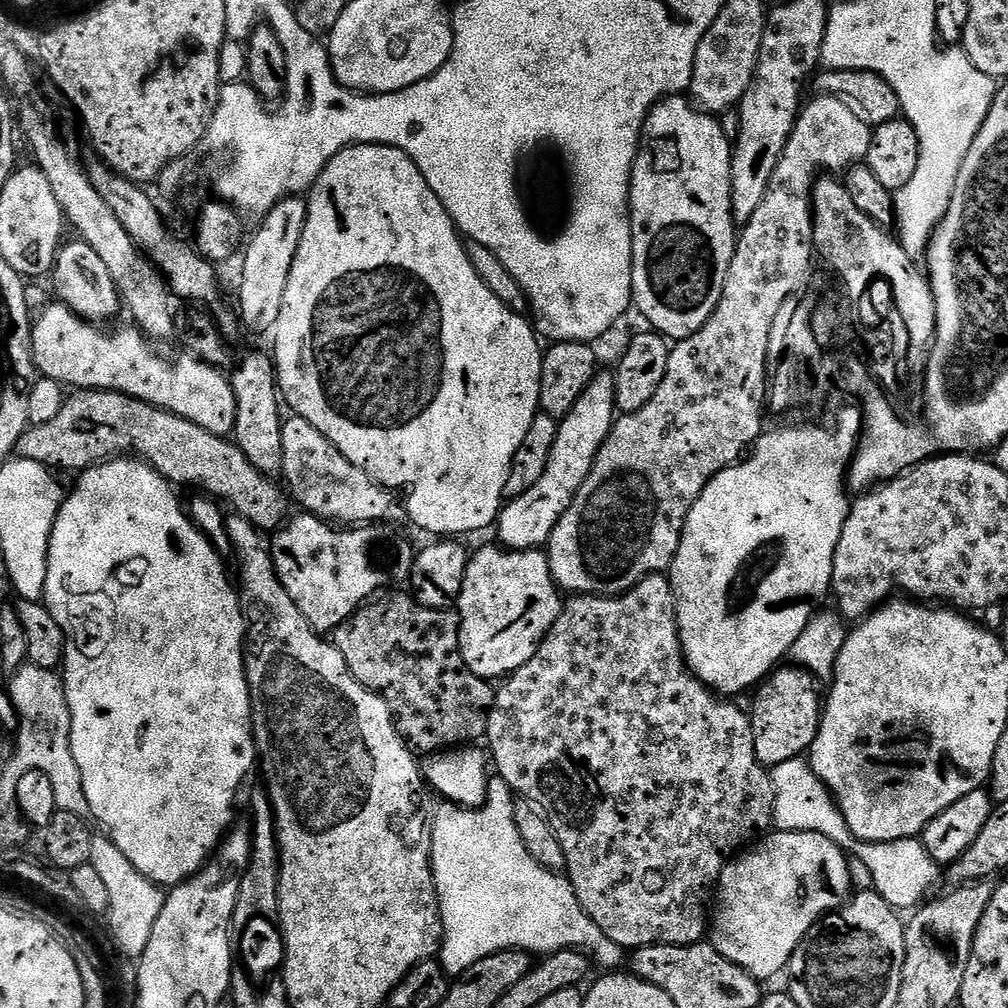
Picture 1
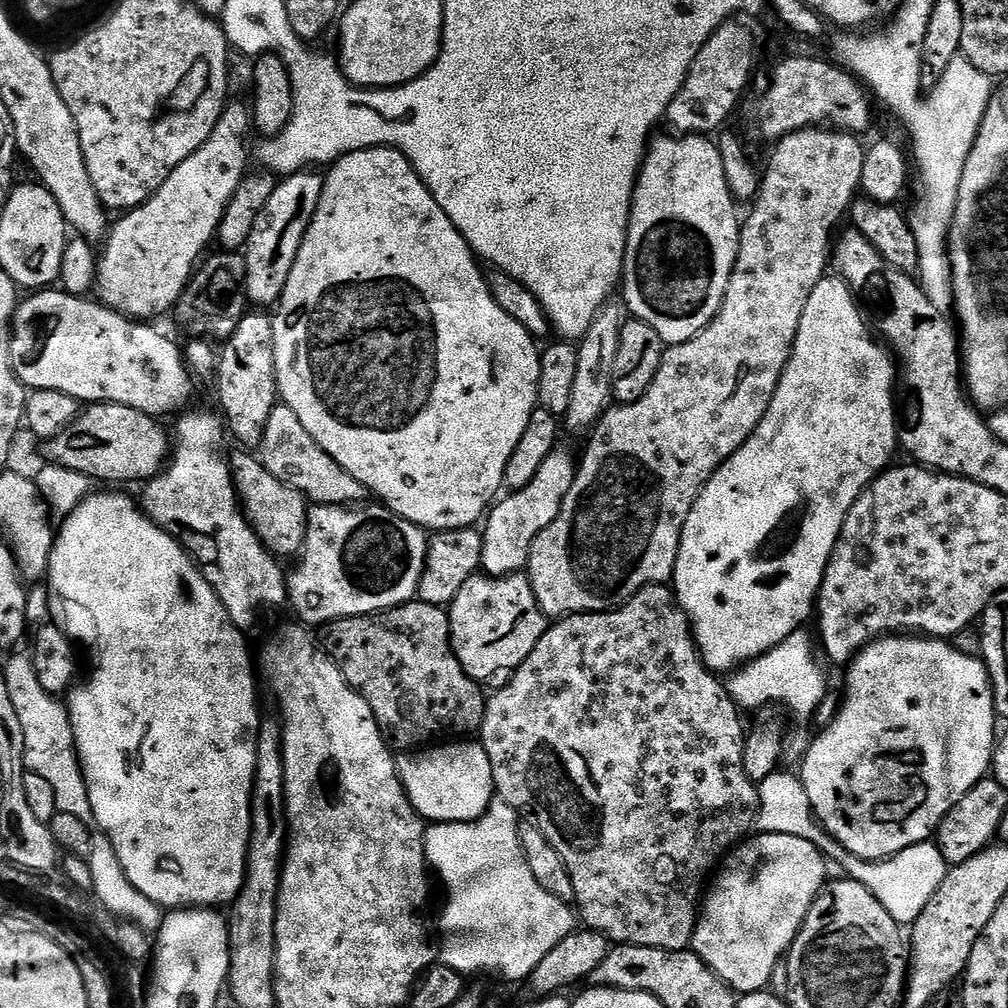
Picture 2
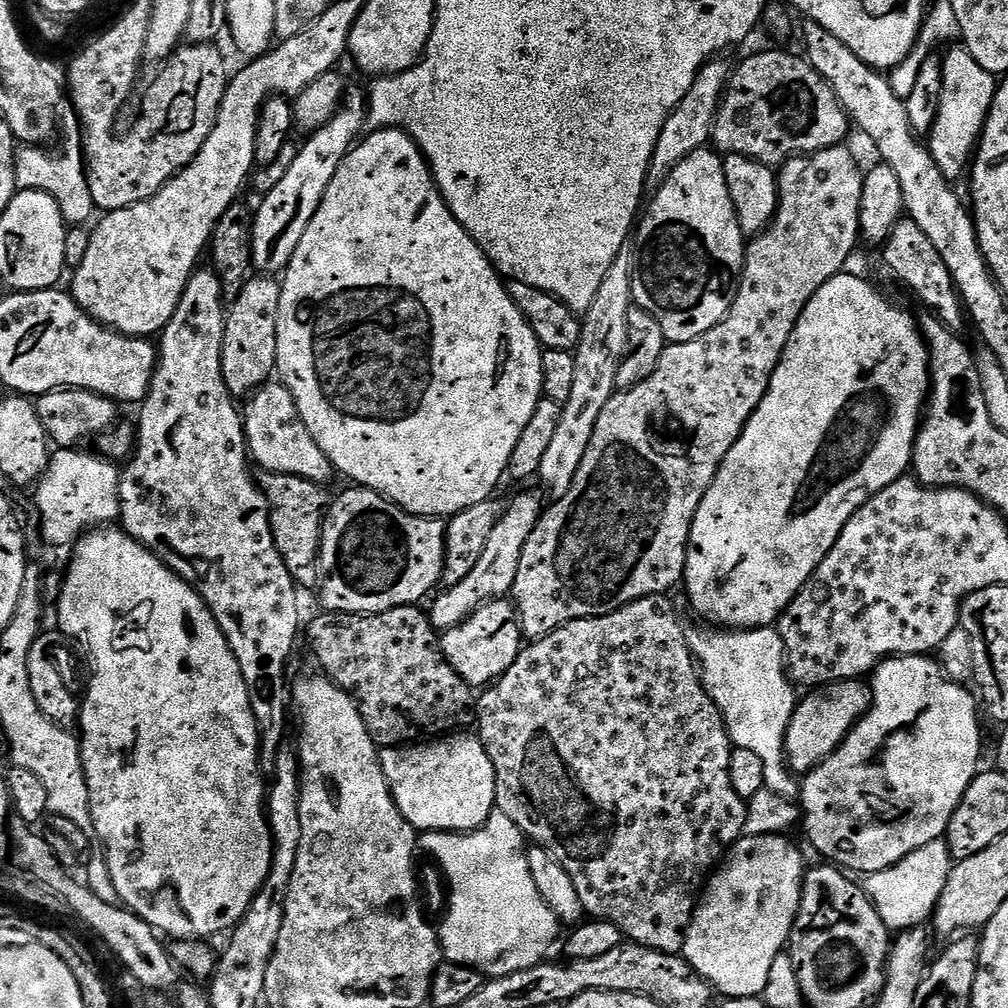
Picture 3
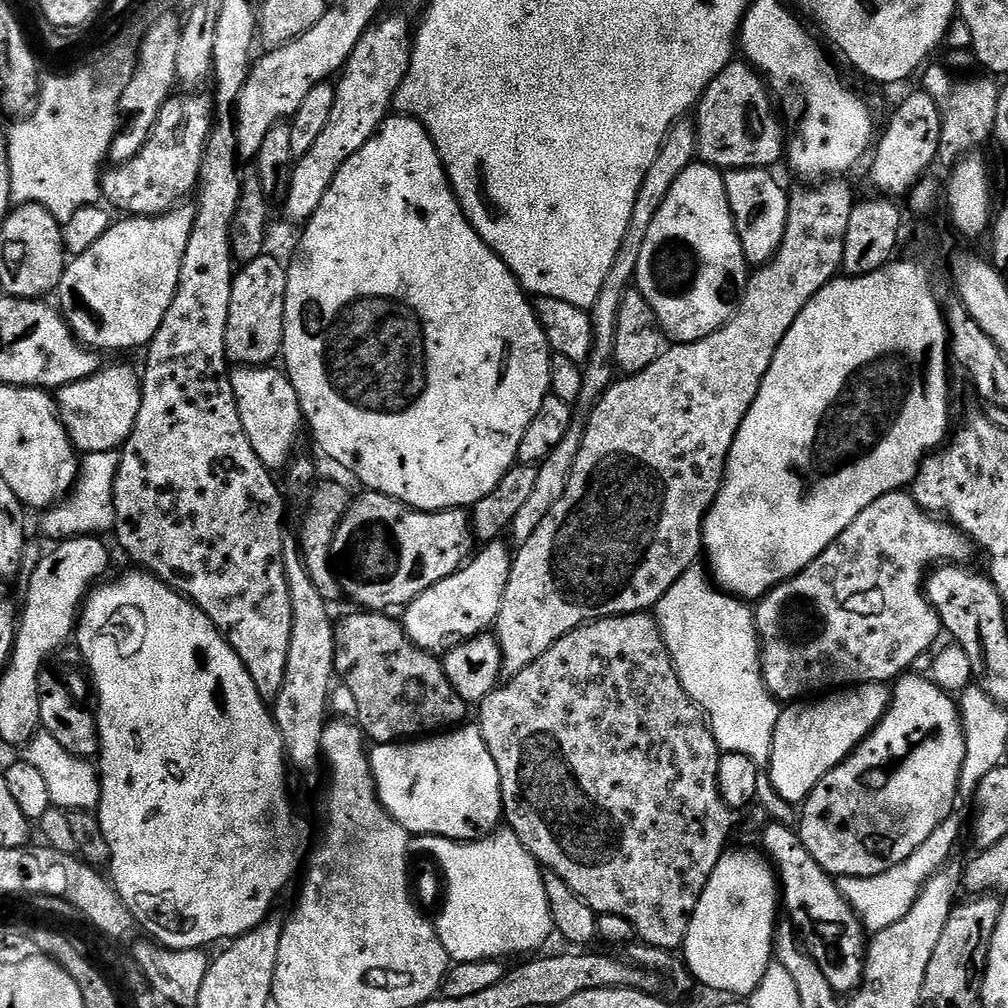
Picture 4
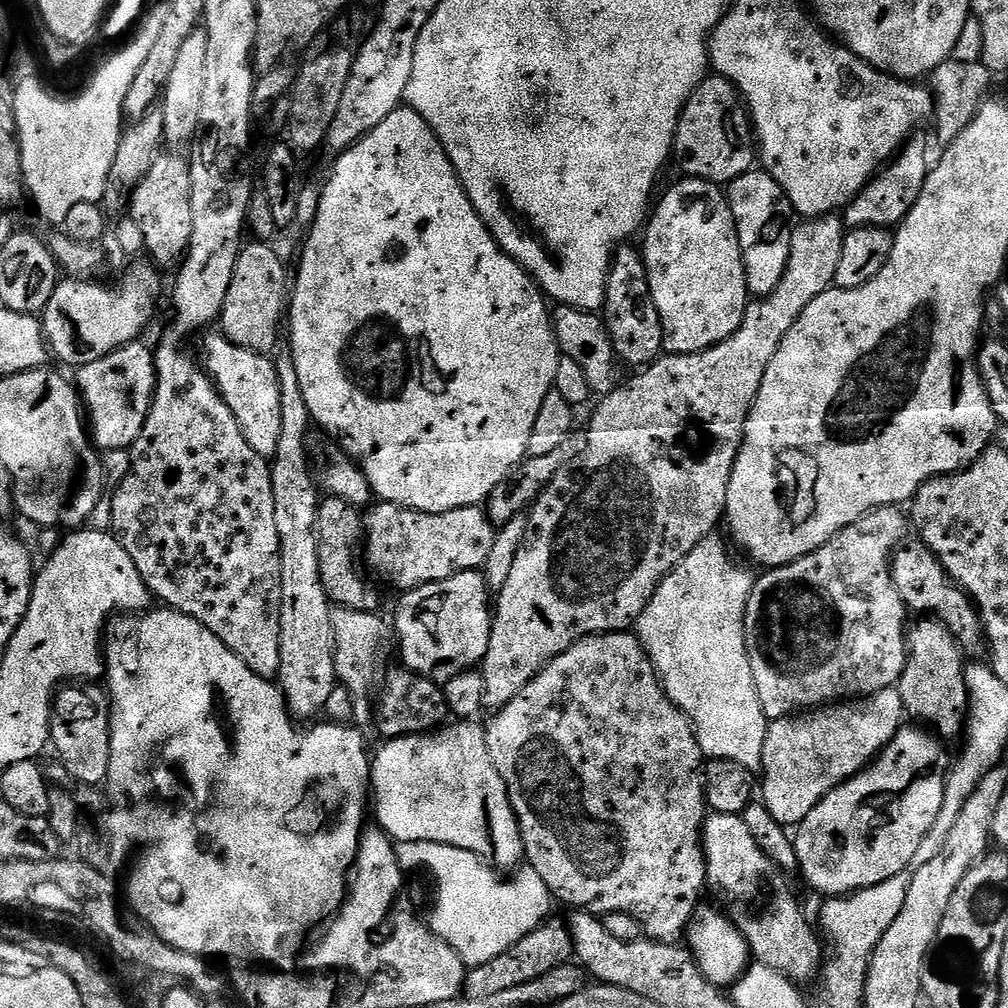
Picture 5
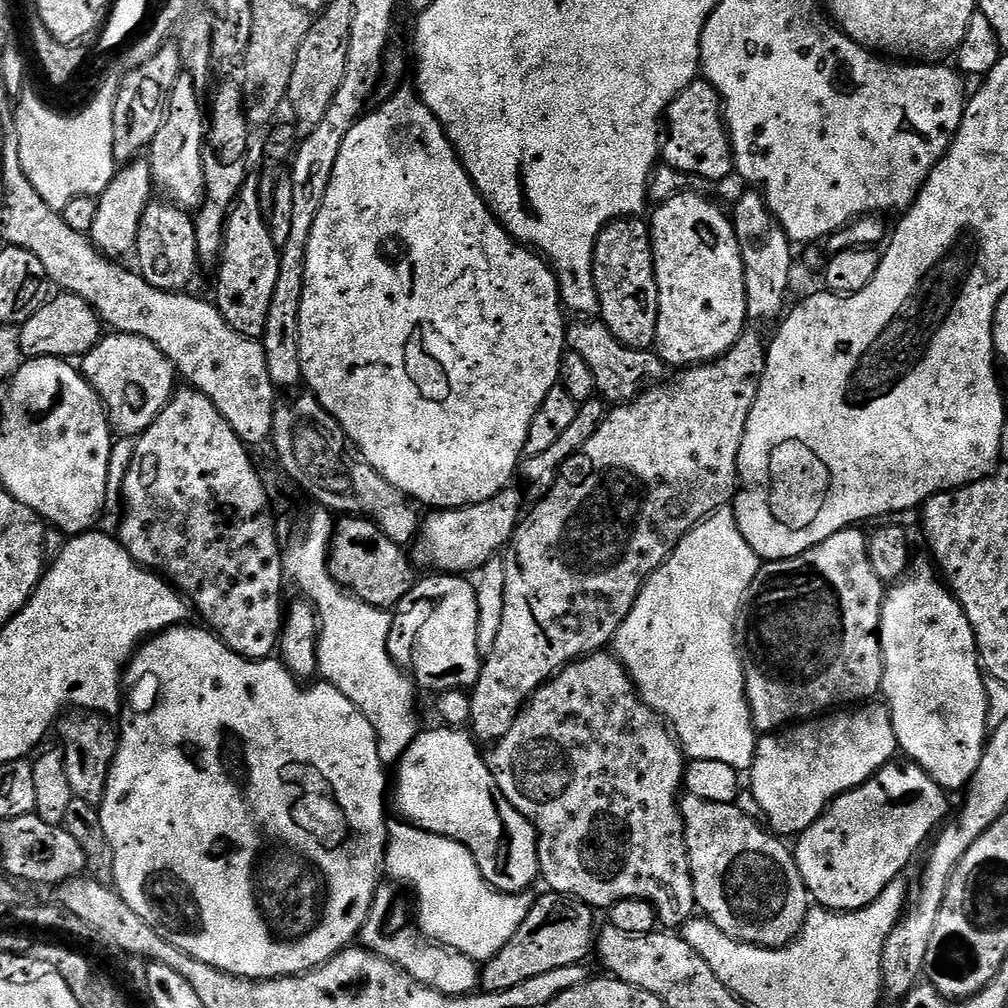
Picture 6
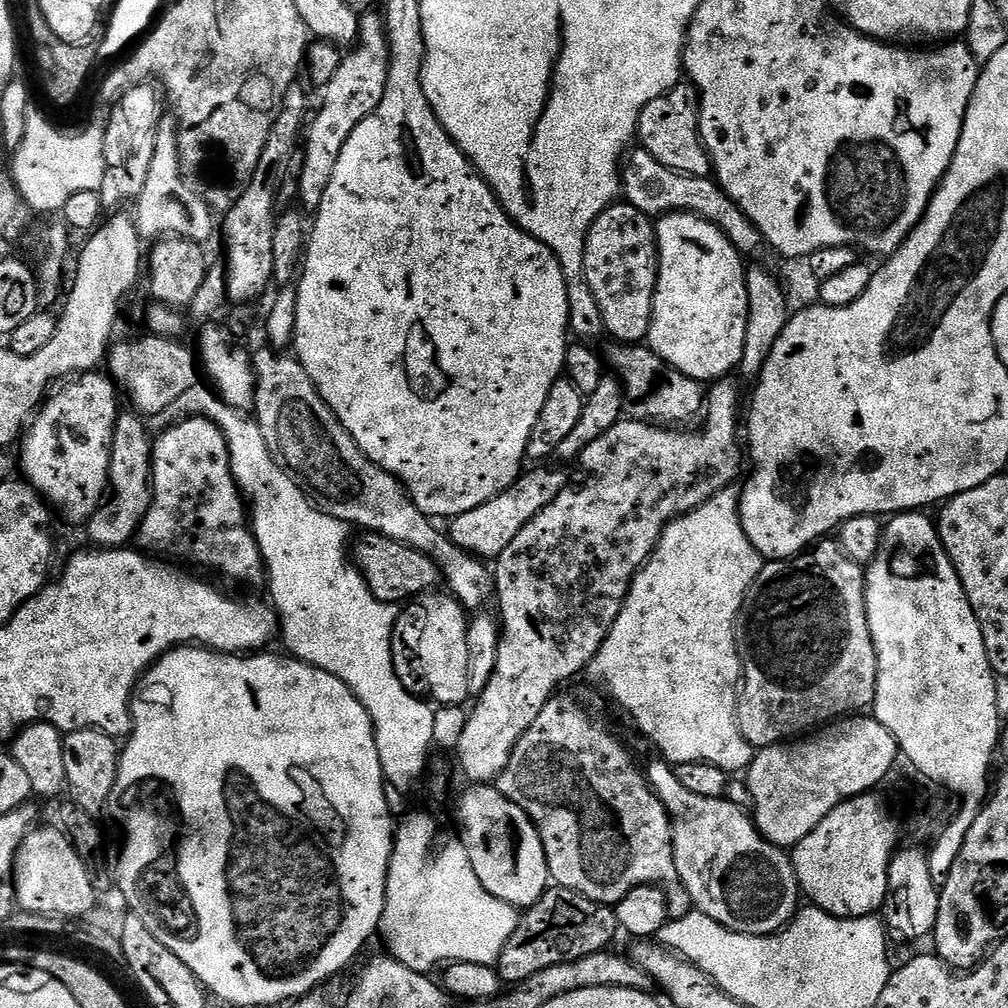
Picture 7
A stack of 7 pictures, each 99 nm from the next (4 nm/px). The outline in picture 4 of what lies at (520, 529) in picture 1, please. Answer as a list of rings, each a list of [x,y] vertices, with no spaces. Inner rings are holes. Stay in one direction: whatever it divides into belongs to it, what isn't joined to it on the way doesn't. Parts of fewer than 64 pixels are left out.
[[[498,539],[483,545],[479,549],[481,552],[476,557],[473,555],[458,571],[442,578],[434,586],[430,586],[430,590],[418,594],[418,598],[408,603],[402,612],[402,623],[404,633],[413,644],[417,644],[423,652],[446,654],[451,648],[457,648],[475,636],[485,635],[495,625],[502,606],[502,594],[506,594],[506,582],[510,578],[514,555],[513,549],[504,543],[503,539]]]

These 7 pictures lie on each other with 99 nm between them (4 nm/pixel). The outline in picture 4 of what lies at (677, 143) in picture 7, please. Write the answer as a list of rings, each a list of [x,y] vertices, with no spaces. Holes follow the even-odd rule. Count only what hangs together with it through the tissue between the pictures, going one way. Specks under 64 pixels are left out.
[[[733,62],[726,65],[722,74],[700,93],[700,102],[694,109],[697,157],[721,170],[768,170],[773,167],[771,164],[779,160],[781,163],[786,156],[786,128],[784,132],[779,118],[772,113],[771,103],[764,77],[751,64]]]

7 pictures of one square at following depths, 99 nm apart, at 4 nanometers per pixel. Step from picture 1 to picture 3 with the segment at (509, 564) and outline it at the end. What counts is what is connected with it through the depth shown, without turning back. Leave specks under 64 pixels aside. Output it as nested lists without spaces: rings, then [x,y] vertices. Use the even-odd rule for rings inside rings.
[[[508,598],[490,600],[474,609],[456,628],[447,629],[440,636],[440,649],[450,666],[473,689],[480,690],[500,679],[518,658],[522,647],[522,633],[518,613]]]

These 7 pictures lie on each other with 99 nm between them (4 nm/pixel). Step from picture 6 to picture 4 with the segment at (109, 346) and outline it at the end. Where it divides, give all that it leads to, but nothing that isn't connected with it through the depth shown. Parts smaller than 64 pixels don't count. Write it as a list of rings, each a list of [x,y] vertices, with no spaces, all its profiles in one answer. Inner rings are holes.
[[[112,364],[101,367],[90,378],[82,378],[73,384],[55,389],[56,411],[64,424],[66,434],[72,439],[77,453],[123,449],[134,430],[134,422],[140,409],[140,386],[142,380],[128,364]]]

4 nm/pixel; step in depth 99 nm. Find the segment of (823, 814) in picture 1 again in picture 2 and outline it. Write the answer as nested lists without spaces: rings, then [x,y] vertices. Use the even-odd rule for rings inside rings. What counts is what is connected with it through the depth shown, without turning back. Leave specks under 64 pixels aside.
[[[777,770],[771,772],[765,780],[759,781],[760,810],[756,814],[755,827],[760,832],[773,832],[774,834],[790,834],[794,838],[806,838],[824,855],[824,859],[841,868],[843,875],[854,882],[862,882],[882,906],[894,918],[894,922],[901,926],[911,926],[926,910],[926,902],[934,898],[938,886],[946,878],[949,864],[944,861],[935,842],[925,842],[906,846],[898,854],[885,860],[863,860],[858,854],[850,854],[838,843],[825,828],[820,825],[810,806],[810,798],[806,794],[806,786],[800,781],[795,771],[784,772]]]

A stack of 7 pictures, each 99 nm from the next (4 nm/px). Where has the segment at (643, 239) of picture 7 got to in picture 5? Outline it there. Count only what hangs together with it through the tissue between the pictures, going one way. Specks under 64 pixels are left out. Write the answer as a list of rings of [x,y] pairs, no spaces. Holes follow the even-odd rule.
[[[617,247],[612,254],[612,265],[608,267],[602,319],[616,351],[617,361],[625,365],[633,364],[633,369],[640,370],[660,359],[664,352],[664,327],[658,314],[658,306],[654,306],[654,298],[650,294],[644,253],[639,247],[628,247]]]

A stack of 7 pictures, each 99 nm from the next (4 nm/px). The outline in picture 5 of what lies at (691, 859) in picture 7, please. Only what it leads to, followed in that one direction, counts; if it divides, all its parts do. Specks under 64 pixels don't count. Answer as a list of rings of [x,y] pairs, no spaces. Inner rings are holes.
[[[717,812],[709,815],[704,821],[704,857],[706,858],[706,870],[708,871],[707,887],[712,888],[718,895],[724,896],[728,903],[727,915],[730,917],[736,929],[746,938],[749,949],[754,950],[757,961],[770,966],[775,972],[781,972],[787,976],[793,984],[804,986],[807,980],[812,980],[821,975],[822,955],[820,956],[820,940],[817,929],[808,925],[804,917],[804,908],[792,889],[789,873],[779,868],[775,862],[765,854],[762,846],[754,842],[754,834],[746,827],[743,815],[731,816]]]

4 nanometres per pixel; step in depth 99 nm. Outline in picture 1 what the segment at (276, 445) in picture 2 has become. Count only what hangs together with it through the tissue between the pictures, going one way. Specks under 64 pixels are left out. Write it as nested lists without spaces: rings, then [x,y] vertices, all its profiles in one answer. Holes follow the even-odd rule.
[[[293,415],[291,419],[284,420],[282,430],[282,480],[291,499],[295,503],[297,500],[303,511],[340,526],[400,522],[396,520],[405,519],[405,505],[401,501],[399,504],[389,489],[358,470],[358,466],[344,457],[317,428],[310,426],[306,418]]]

